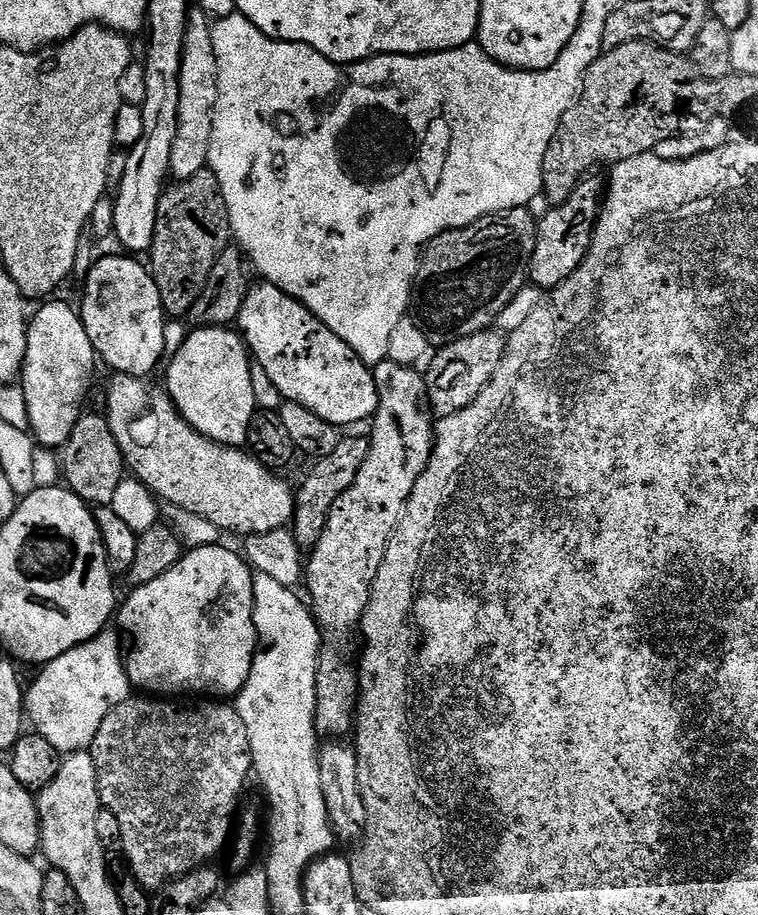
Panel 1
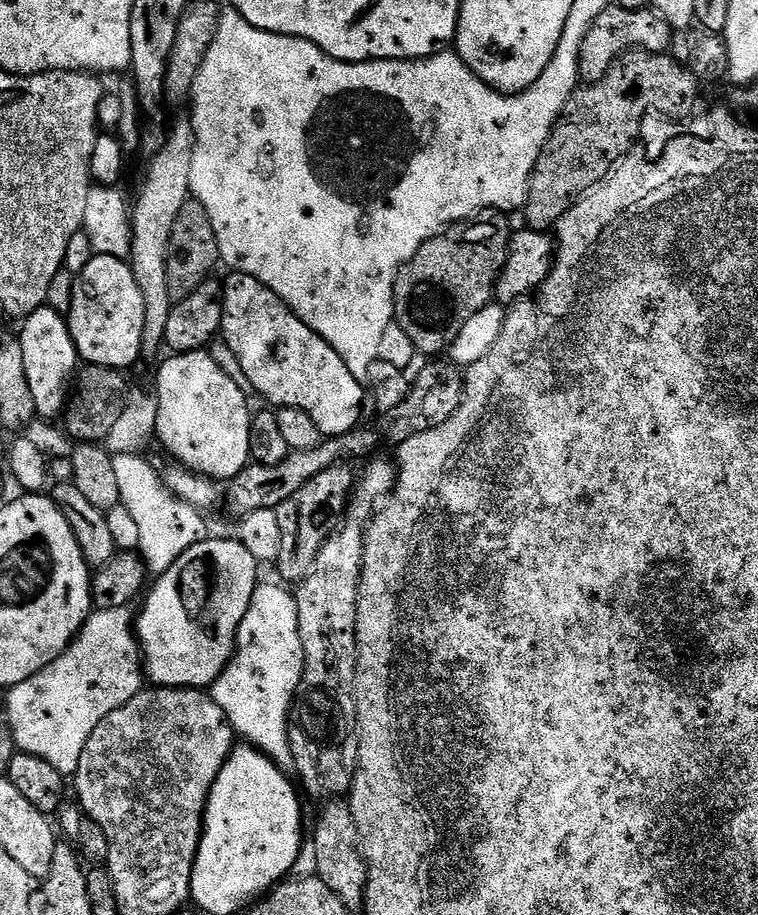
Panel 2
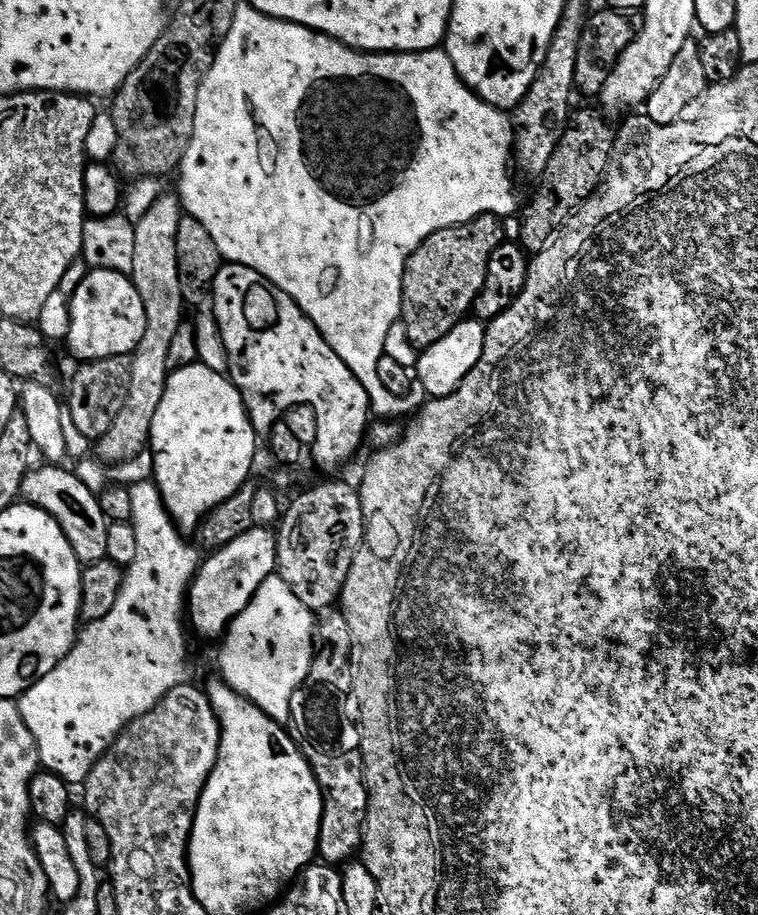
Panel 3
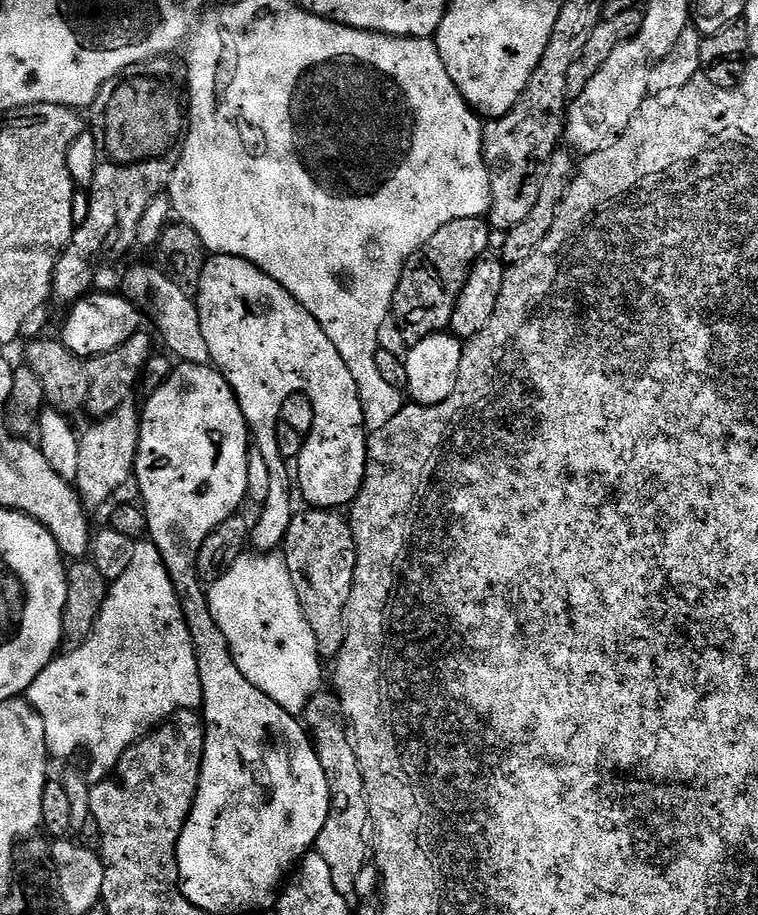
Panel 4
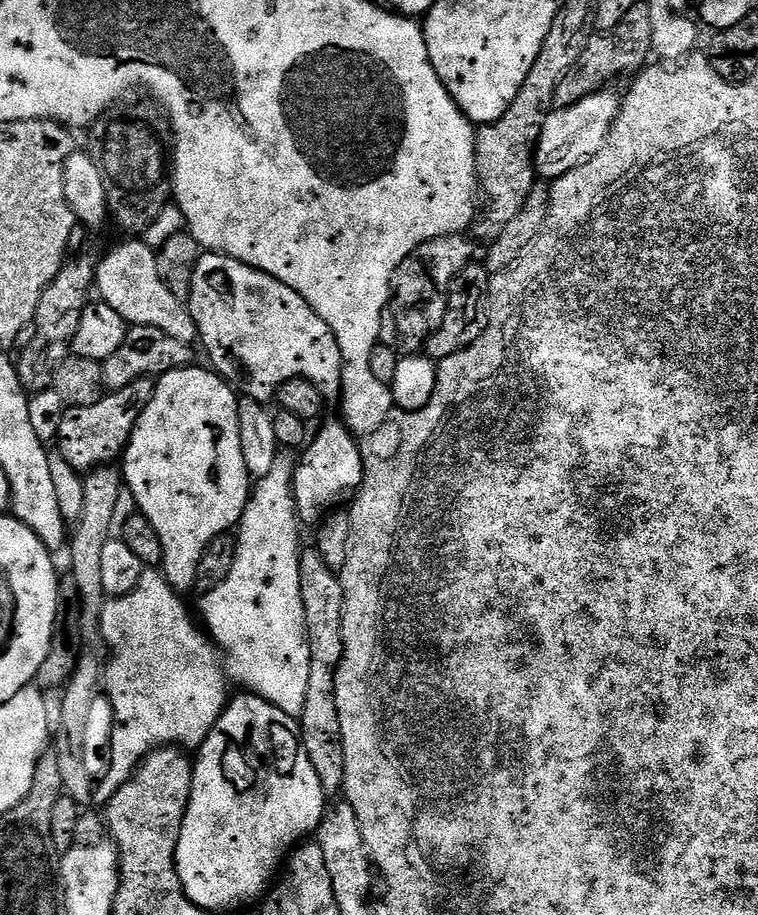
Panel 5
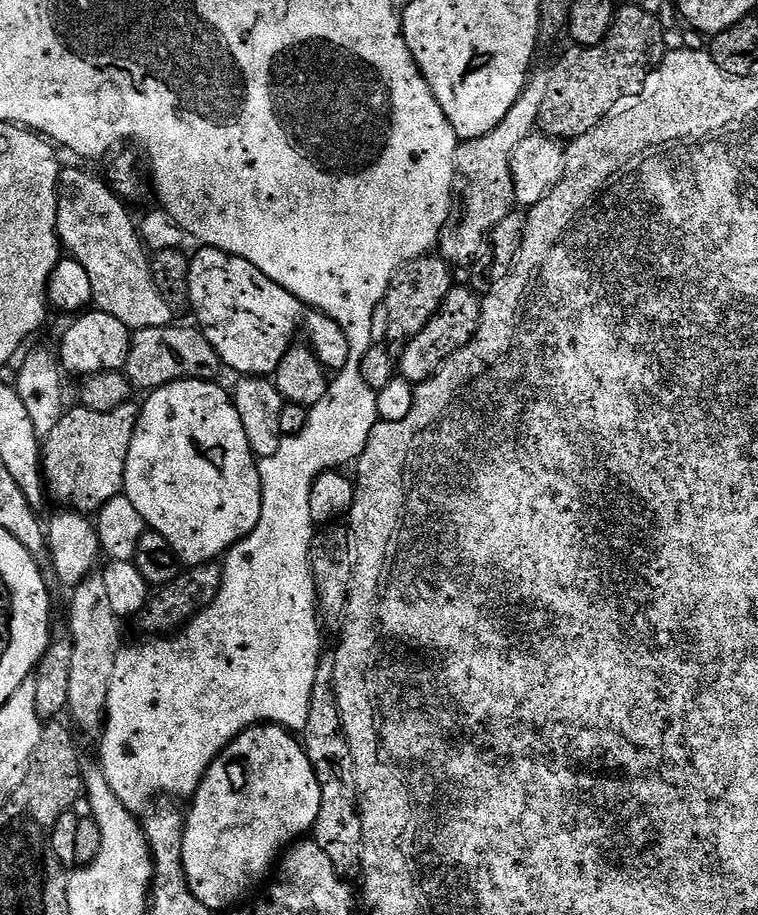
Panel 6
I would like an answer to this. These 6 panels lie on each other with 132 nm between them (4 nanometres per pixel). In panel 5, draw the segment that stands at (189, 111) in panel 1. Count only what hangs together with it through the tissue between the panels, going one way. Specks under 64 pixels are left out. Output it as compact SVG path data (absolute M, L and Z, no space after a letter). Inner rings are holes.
M105 466L85 475L82 516L75 523L68 546L68 555L70 554L71 558L70 574L78 585L80 598L80 629L85 643L90 646L99 643L100 616L107 599L102 581L103 547L108 539L111 539L115 503L118 502L118 494L124 491L121 471L114 469L115 467Z

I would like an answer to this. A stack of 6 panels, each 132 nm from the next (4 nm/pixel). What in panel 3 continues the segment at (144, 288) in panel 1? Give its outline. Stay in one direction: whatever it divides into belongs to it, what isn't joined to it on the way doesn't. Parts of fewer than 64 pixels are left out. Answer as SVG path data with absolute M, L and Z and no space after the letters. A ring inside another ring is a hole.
M110 269L89 271L70 299L69 314L70 332L66 346L80 362L115 356L131 357L146 331L146 309L131 275Z

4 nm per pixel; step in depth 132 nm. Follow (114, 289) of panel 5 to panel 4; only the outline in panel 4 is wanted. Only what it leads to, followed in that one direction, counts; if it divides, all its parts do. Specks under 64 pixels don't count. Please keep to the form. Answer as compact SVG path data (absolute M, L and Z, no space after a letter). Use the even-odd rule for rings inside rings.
M136 264L128 273L123 273L123 295L137 306L144 306L147 300L152 303L152 312L156 315L156 328L160 331L165 346L169 348L165 349L177 361L185 364L211 365L210 350L206 347L206 337L202 335L202 322L198 322L195 299L182 294L182 290L178 290L178 286L174 286L174 282L170 282L170 278L166 278L159 267L149 264Z

